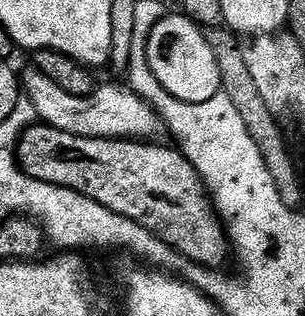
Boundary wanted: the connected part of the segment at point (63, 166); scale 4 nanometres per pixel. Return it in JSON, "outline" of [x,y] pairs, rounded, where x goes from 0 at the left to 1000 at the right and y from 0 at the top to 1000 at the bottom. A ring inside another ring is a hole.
{"outline":[[[111,392],[75,418],[56,459],[56,516],[102,557],[131,576],[233,595],[302,639],[338,646],[380,677],[400,677],[443,709],[482,722],[534,759],[577,804],[613,829],[675,848],[734,845],[734,829],[757,816],[751,744],[711,687],[711,668],[675,604],[672,573],[639,544],[626,506],[613,506],[590,475],[554,462],[502,462],[489,443],[413,443],[407,437],[275,437],[233,430],[233,418],[193,418],[193,405]]]}

